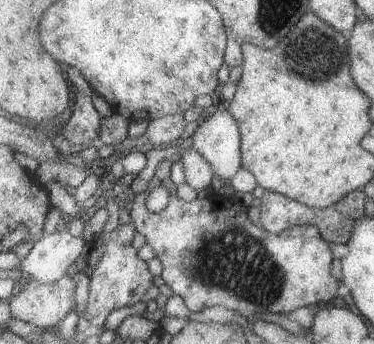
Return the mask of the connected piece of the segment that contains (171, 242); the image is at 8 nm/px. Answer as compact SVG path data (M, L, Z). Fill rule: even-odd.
M171 158L161 161L149 187L143 193L135 195L129 214L136 224L137 231L145 235L147 243L155 248L156 257L164 263L162 279L174 294L185 300L186 307L191 312L221 305L246 319L253 315L264 317L269 314L287 314L305 305L320 306L335 302L339 287L339 281L331 273L335 257L331 245L317 226L297 226L274 234L262 226L251 223L247 213L249 209L242 202L212 191L205 199L197 198L197 201L191 203L185 203L176 196L175 223L159 223L157 213L149 211L148 197L157 187L166 187L177 195L176 185L171 181L171 167Z

